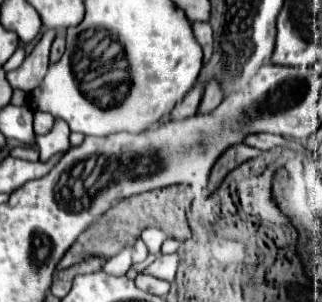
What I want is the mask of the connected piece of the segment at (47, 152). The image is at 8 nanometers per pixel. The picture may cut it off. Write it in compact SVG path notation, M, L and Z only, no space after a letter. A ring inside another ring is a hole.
M57 121L55 127L51 129L51 133L47 135L37 135L37 147L39 147L39 153L41 153L41 161L47 161L51 159L53 155L57 153L63 153L67 151L71 145L69 145L69 127L65 127L65 123Z

